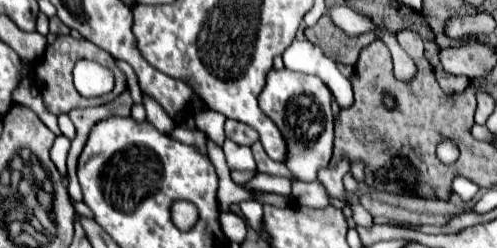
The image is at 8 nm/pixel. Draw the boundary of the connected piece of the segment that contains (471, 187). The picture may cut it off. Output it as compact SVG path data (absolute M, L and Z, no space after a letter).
M455 177L455 179L453 179L453 191L455 191L463 201L471 201L473 195L475 195L479 189L481 189L481 187L479 187L477 183L473 183L473 181L465 179L465 177Z

